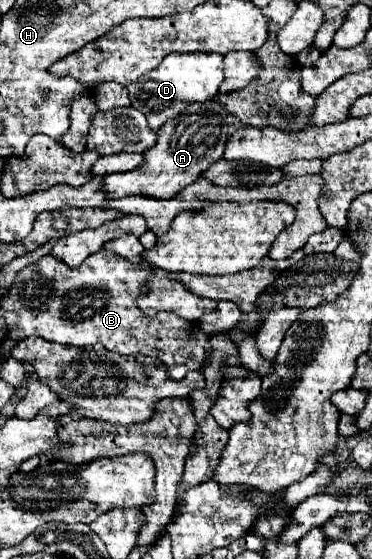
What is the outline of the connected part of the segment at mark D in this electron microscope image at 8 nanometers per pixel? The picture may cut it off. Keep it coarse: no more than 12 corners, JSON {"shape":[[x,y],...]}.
{"shape":[[166,55],[128,85],[152,131],[212,101],[222,55]]}

